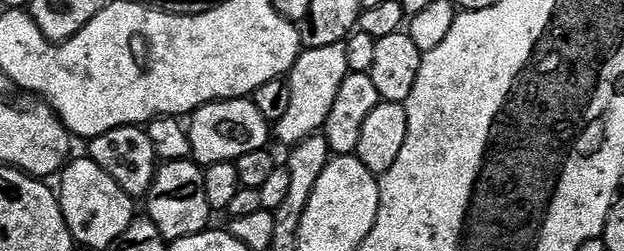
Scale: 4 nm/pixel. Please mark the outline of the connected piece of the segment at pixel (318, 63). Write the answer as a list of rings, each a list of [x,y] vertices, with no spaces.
[[[345,42],[322,45],[322,49],[301,50],[296,64],[286,76],[290,85],[290,106],[274,125],[275,138],[277,135],[287,145],[295,145],[323,132],[326,117],[330,117],[330,108],[338,98],[338,89],[349,74]]]

